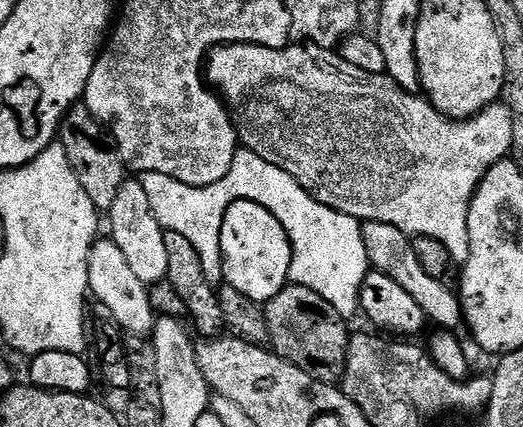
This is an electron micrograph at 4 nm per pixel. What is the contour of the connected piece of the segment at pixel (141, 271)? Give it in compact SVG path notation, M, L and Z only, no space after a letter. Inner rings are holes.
M127 178L119 191L110 197L111 200L111 232L110 239L121 246L121 254L125 254L125 262L148 286L167 279L169 257L165 254L165 231L153 214L153 206L149 206L149 198L145 195L142 179ZM135 179L135 180L131 180Z

